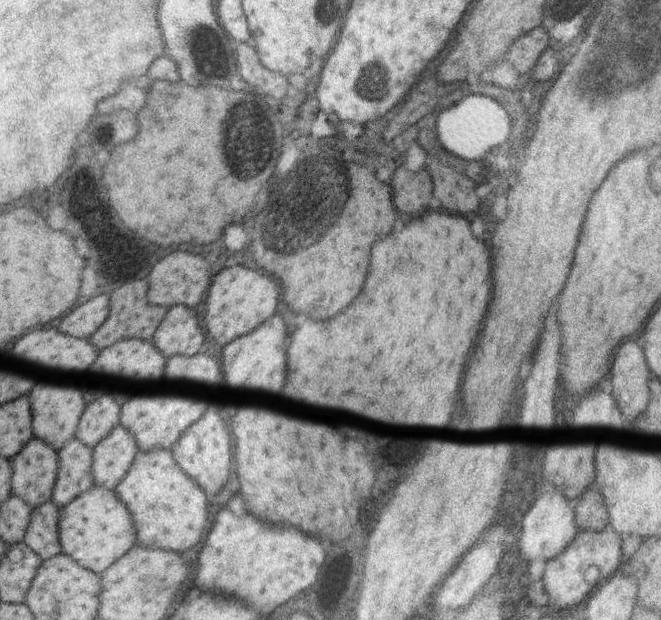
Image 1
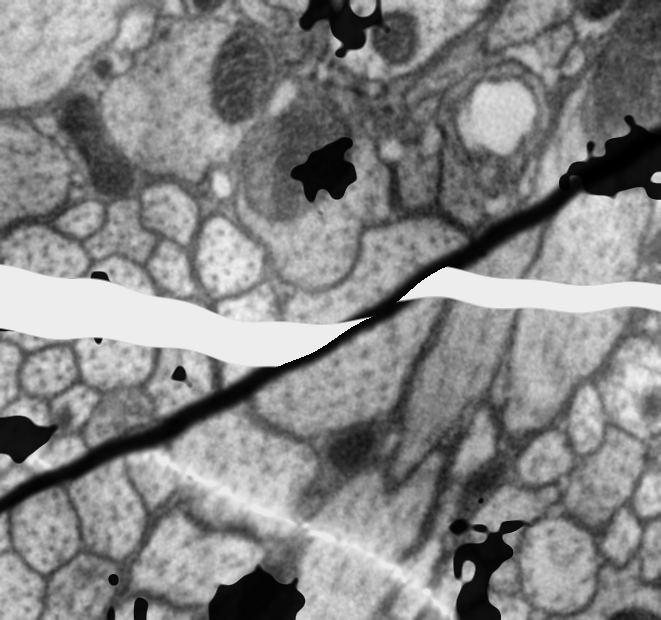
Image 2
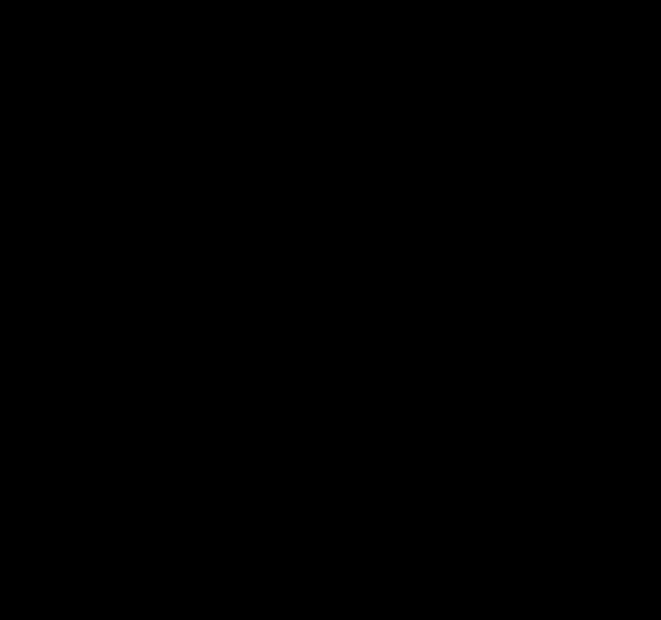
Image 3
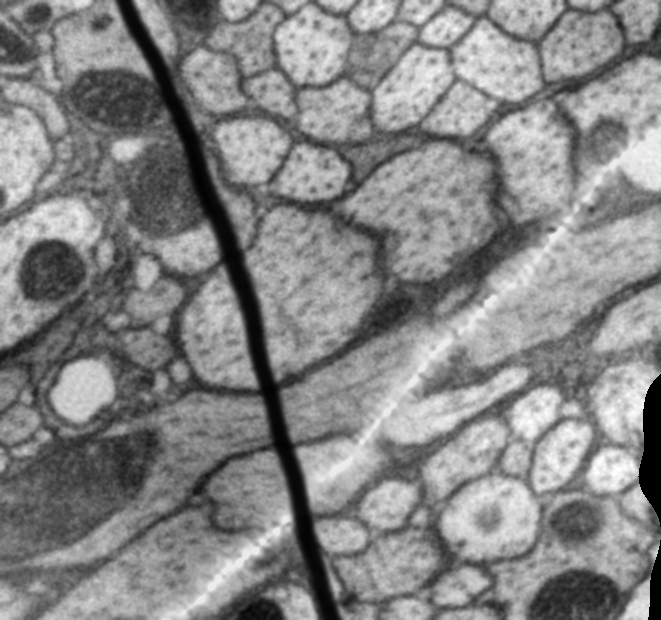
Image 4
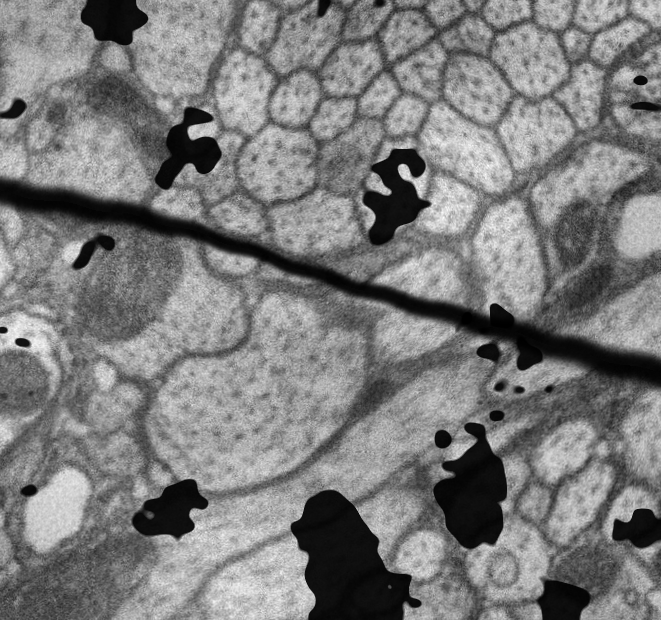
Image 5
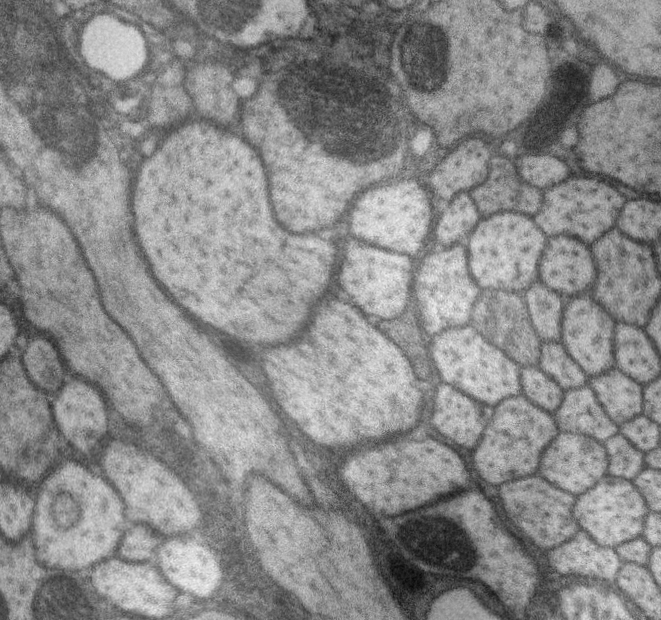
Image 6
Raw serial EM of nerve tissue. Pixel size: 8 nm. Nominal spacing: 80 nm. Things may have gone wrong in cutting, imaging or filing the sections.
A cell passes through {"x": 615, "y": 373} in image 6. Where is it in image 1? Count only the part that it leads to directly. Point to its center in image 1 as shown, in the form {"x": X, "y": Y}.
{"x": 37, "y": 469}

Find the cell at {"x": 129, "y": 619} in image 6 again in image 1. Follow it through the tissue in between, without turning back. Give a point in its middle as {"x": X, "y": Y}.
{"x": 615, "y": 604}

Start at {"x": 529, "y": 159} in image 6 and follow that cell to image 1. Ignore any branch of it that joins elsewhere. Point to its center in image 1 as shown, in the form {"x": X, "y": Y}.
{"x": 84, "y": 321}

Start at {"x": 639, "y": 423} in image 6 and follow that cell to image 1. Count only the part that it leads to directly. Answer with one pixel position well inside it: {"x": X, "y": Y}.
{"x": 16, "y": 517}

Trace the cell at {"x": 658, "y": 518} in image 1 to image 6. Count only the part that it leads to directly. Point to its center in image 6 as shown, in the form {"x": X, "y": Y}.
{"x": 91, "y": 540}

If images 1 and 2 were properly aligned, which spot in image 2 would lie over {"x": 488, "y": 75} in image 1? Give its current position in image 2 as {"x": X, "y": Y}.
{"x": 515, "y": 61}

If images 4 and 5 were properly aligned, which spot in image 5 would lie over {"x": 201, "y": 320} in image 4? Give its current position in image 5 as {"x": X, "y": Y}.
{"x": 175, "y": 423}

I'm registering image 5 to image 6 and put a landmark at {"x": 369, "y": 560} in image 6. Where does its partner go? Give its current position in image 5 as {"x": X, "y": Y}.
{"x": 582, "y": 318}

